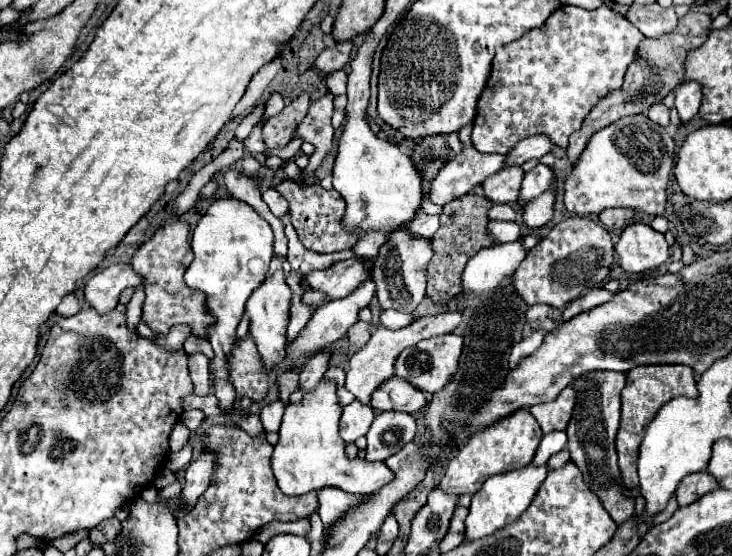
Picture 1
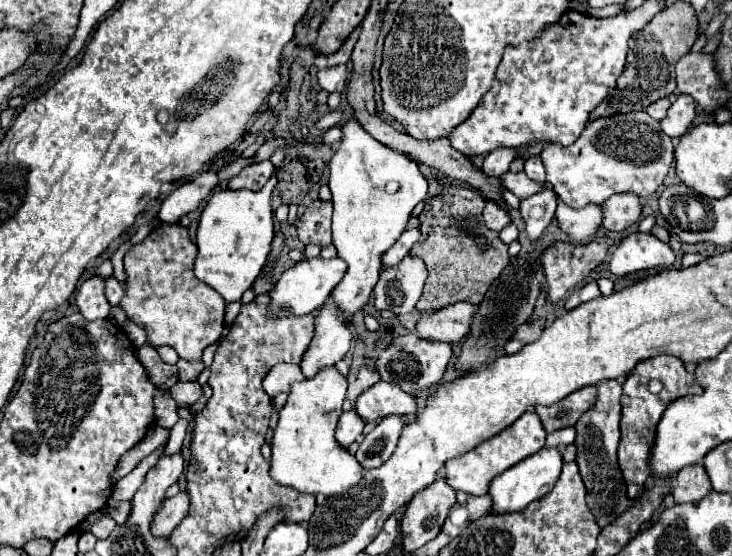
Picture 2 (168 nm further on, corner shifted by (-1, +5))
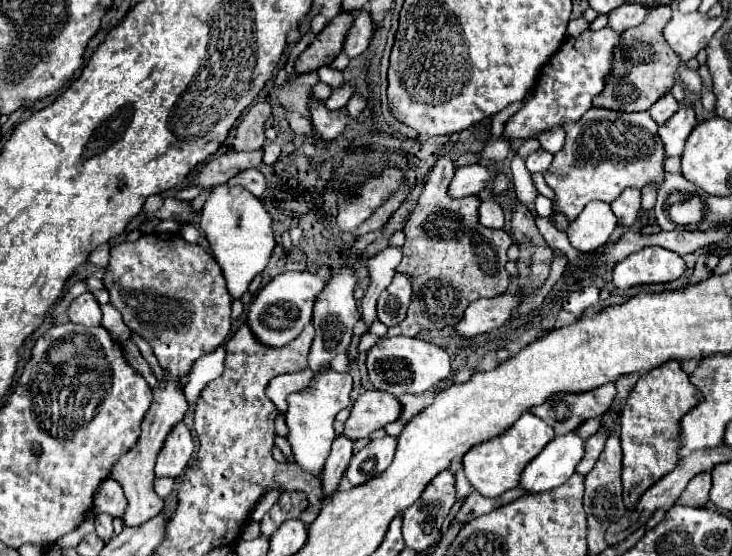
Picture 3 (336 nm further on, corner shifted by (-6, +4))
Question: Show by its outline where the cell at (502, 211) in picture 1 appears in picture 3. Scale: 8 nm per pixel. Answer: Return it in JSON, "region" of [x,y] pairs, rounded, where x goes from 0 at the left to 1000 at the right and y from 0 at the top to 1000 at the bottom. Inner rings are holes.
{"region":[[[672,354],[658,358],[656,372],[653,372],[653,397],[656,397],[656,405],[669,408],[669,412],[686,412],[689,408],[689,383],[686,383],[683,365],[675,362]]]}

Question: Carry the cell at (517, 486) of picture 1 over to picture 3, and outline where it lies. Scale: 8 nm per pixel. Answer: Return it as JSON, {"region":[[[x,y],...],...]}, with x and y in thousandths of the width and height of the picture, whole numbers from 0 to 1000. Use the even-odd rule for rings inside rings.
{"region":[[[787,779],[757,786],[743,811],[721,833],[710,858],[710,876],[721,887],[751,883],[784,854],[784,844],[795,822],[798,793]]]}

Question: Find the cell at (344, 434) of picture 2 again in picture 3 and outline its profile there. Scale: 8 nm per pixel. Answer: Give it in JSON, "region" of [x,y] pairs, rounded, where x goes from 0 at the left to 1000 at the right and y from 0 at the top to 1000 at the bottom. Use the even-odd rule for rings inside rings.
{"region":[[[470,782],[459,786],[459,793],[454,797],[454,811],[440,847],[440,894],[454,894],[462,883],[464,862],[481,822],[481,804],[484,804],[484,793],[478,793]]]}

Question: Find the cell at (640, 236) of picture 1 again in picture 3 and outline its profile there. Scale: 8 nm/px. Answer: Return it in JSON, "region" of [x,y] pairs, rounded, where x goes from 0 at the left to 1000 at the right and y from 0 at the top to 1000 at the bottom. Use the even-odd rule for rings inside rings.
{"region":[[[883,444],[872,455],[858,459],[839,480],[836,509],[842,520],[855,523],[869,513],[915,509],[932,498],[937,473],[929,459],[915,455],[904,444]]]}

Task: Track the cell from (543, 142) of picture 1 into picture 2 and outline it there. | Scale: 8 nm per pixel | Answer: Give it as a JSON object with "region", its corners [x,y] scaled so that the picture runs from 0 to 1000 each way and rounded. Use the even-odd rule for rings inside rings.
{"region":[[[679,266],[673,270],[673,277],[668,277],[660,291],[660,309],[665,317],[673,317],[673,320],[684,320],[690,309],[693,309],[693,299],[709,281],[709,270],[706,266]]]}

